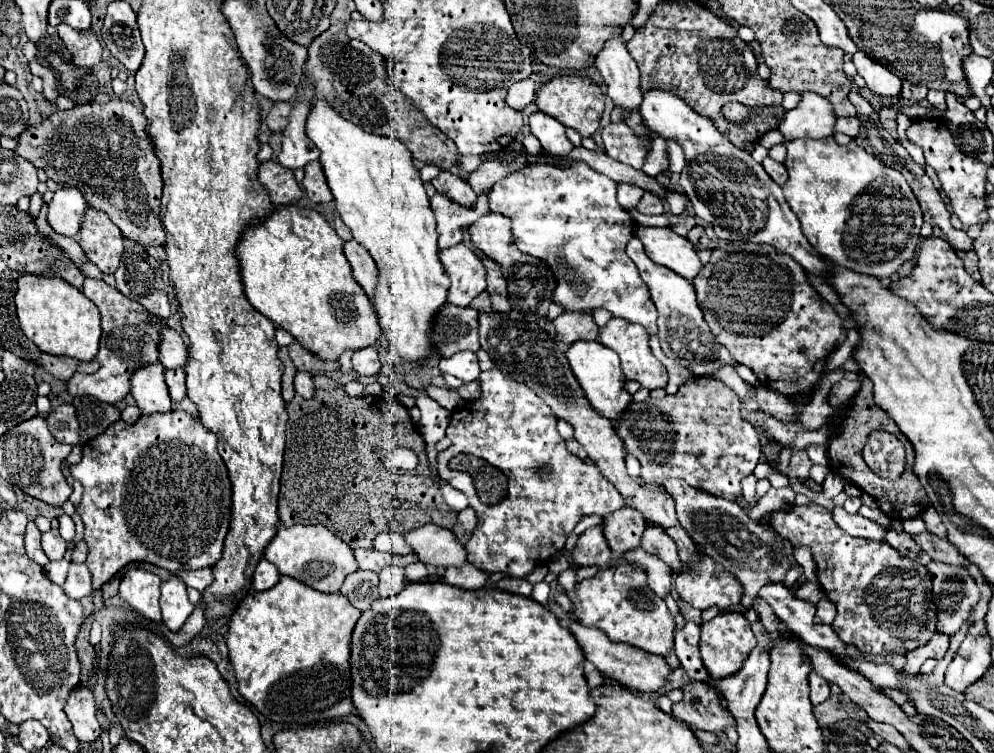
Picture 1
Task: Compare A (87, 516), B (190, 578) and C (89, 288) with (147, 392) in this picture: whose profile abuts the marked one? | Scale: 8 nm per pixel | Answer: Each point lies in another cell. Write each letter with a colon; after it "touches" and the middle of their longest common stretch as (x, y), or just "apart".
A: touches (156, 412)
B: apart
C: touches (134, 372)

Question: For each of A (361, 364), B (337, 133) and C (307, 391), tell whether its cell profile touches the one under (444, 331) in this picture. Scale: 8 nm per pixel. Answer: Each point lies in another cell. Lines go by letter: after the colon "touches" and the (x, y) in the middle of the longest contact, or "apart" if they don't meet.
A: apart
B: touches (432, 327)
C: apart

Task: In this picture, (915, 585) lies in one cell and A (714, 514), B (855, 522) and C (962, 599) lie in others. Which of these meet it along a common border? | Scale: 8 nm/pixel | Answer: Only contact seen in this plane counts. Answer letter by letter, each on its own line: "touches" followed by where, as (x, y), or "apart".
A: touches (775, 532)
B: touches (848, 533)
C: touches (932, 596)

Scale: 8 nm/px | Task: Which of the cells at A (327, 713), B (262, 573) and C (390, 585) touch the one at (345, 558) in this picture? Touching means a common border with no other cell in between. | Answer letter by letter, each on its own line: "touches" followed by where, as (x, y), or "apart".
A: touches (308, 585)
B: touches (273, 564)
C: apart

